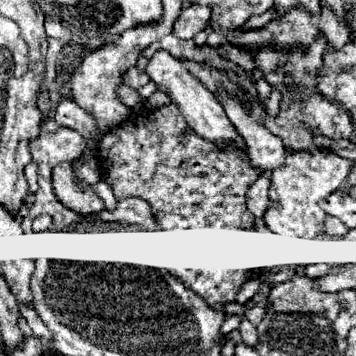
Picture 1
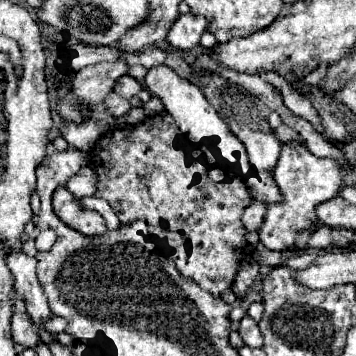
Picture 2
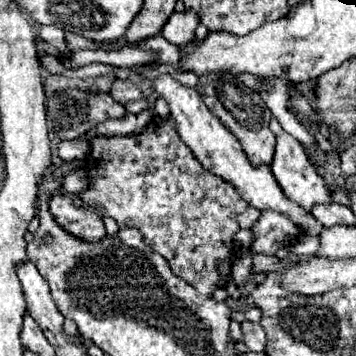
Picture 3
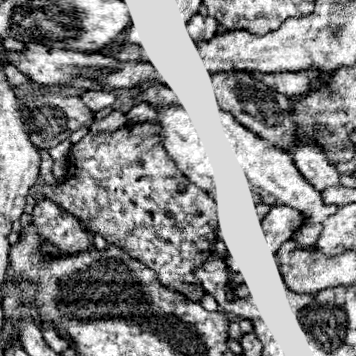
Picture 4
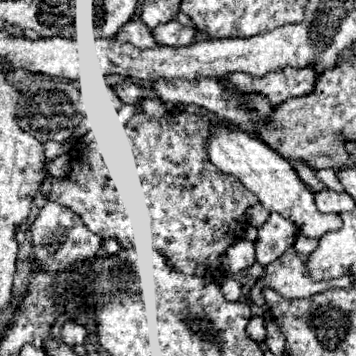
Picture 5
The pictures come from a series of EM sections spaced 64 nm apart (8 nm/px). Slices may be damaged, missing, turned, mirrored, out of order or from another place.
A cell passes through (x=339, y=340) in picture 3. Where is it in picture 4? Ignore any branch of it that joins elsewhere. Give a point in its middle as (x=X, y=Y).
(x=328, y=342)

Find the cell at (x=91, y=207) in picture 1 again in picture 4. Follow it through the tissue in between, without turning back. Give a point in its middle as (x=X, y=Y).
(x=60, y=231)

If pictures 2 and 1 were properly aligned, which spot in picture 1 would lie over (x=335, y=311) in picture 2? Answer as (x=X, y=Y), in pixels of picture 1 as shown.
(x=340, y=318)

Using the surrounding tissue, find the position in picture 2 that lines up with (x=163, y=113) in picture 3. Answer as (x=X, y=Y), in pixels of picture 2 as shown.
(x=163, y=110)

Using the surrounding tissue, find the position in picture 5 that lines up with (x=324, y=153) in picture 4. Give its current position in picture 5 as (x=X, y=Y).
(x=315, y=157)

